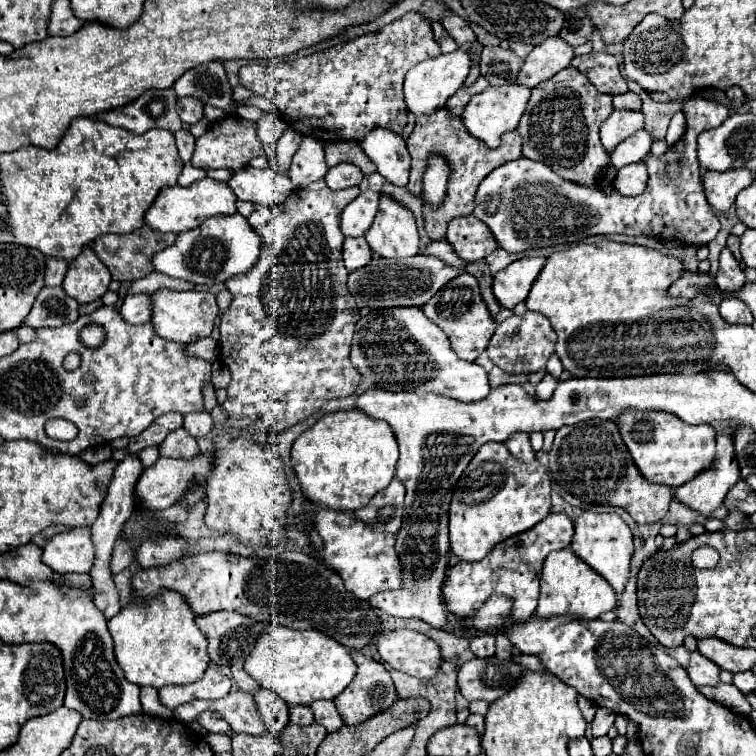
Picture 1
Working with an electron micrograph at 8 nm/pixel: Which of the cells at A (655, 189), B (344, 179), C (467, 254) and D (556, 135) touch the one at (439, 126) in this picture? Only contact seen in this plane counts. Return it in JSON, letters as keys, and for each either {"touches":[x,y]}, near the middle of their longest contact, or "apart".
{"A":{"touches":[487,175]},"B":"apart","C":{"touches":[451,220]},"D":{"touches":[522,141]}}

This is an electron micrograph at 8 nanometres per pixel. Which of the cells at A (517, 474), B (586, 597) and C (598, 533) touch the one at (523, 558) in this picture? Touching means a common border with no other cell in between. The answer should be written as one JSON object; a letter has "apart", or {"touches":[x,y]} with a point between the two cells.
{"A":{"touches":[504,540]},"B":{"touches":[541,573]},"C":{"touches":[572,534]}}

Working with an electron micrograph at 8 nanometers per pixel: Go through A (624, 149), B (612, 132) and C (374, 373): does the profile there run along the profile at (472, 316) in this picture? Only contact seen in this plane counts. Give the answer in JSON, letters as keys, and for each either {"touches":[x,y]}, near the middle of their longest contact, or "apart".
{"A":"apart","B":"apart","C":{"touches":[447,337]}}

